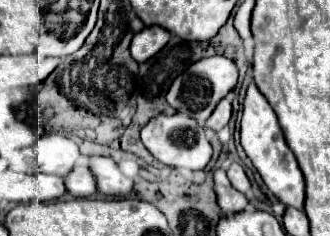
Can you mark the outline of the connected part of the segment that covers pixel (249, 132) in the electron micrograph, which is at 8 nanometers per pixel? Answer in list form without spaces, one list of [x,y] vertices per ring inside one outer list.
[[[254,84],[248,86],[246,98],[244,98],[244,112],[242,112],[242,122],[240,122],[240,144],[246,152],[246,156],[256,166],[256,170],[260,172],[268,190],[282,204],[304,210],[304,176],[296,164],[294,154],[290,152],[290,148],[284,142],[284,136],[278,126],[274,110],[270,108],[266,98],[260,94],[260,90]]]

